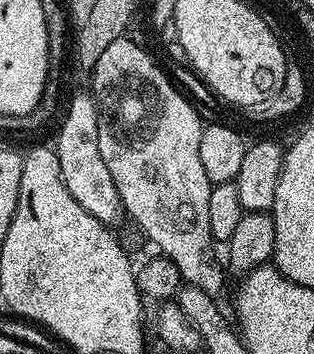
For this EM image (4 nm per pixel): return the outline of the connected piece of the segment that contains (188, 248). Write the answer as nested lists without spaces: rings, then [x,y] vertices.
[[[123,36],[109,43],[91,72],[93,97],[99,109],[98,145],[101,157],[112,174],[128,219],[130,217],[164,258],[174,261],[180,278],[186,284],[217,299],[221,297],[227,275],[224,266],[217,265],[217,245],[209,222],[209,196],[213,185],[202,168],[200,153],[201,133],[205,125],[196,109],[169,81],[168,75],[147,51],[144,46],[136,45]]]

